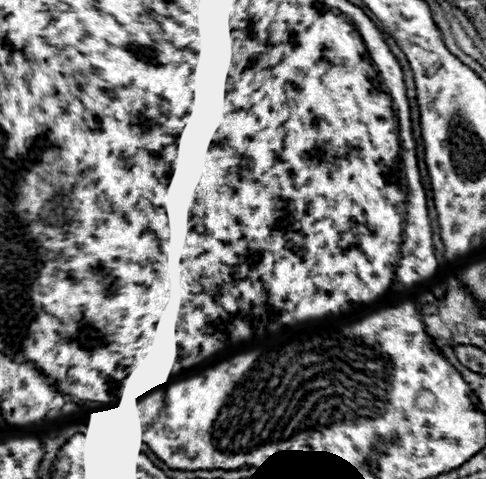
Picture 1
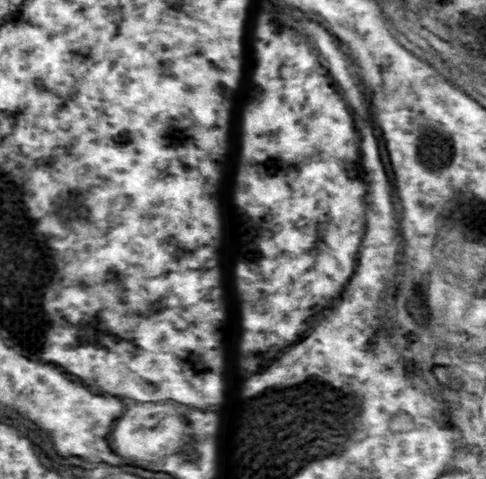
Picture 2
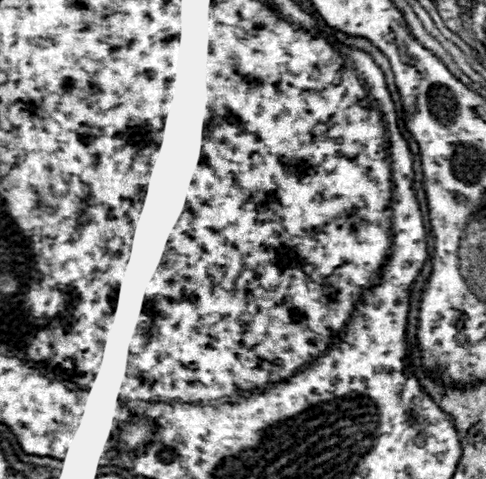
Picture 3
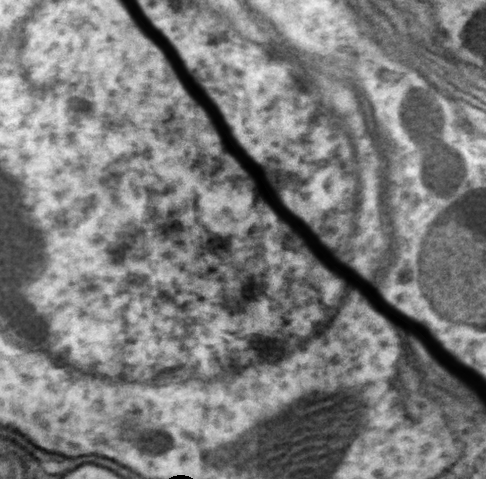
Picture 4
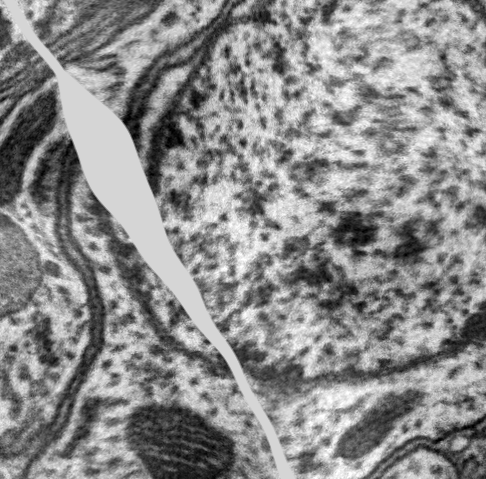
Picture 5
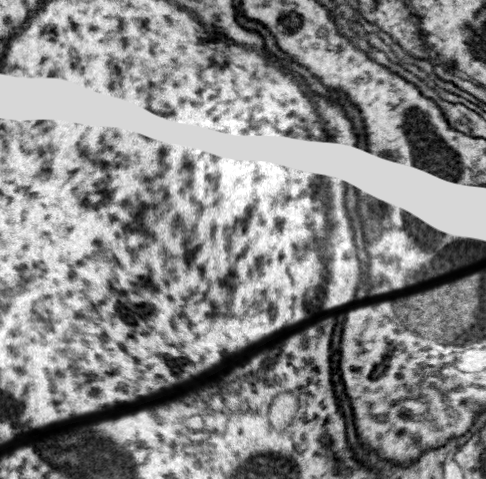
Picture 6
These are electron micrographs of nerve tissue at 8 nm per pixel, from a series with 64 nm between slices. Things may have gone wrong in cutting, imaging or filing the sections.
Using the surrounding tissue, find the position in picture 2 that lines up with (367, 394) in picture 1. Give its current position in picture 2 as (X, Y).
(341, 431)

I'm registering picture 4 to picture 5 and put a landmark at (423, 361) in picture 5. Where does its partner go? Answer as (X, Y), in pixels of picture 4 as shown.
(88, 370)

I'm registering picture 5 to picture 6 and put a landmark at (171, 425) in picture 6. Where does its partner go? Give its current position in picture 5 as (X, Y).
(303, 406)

